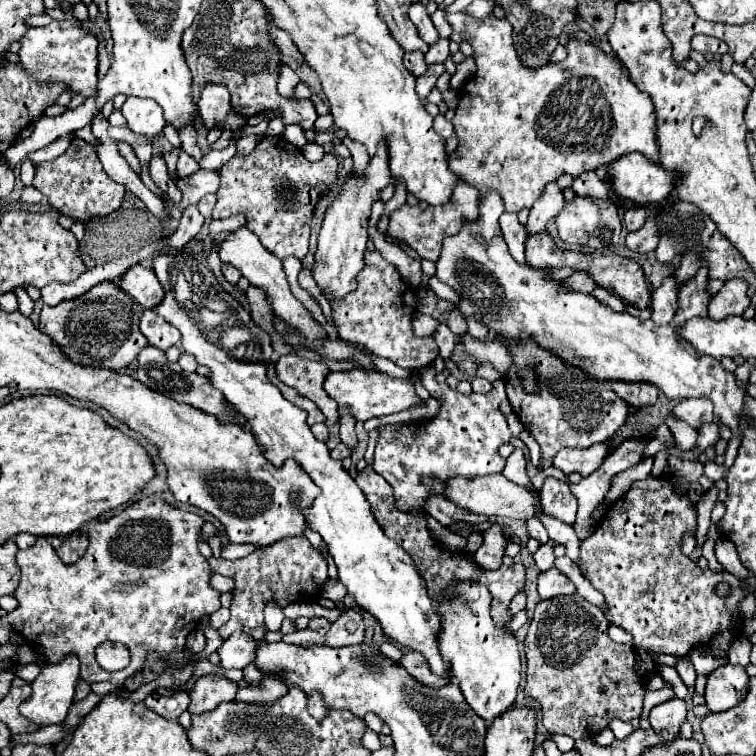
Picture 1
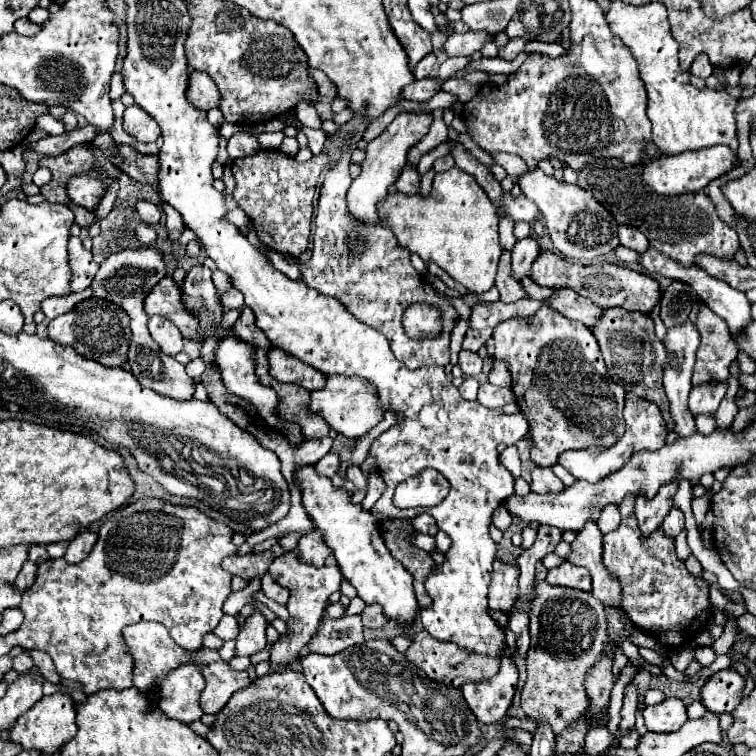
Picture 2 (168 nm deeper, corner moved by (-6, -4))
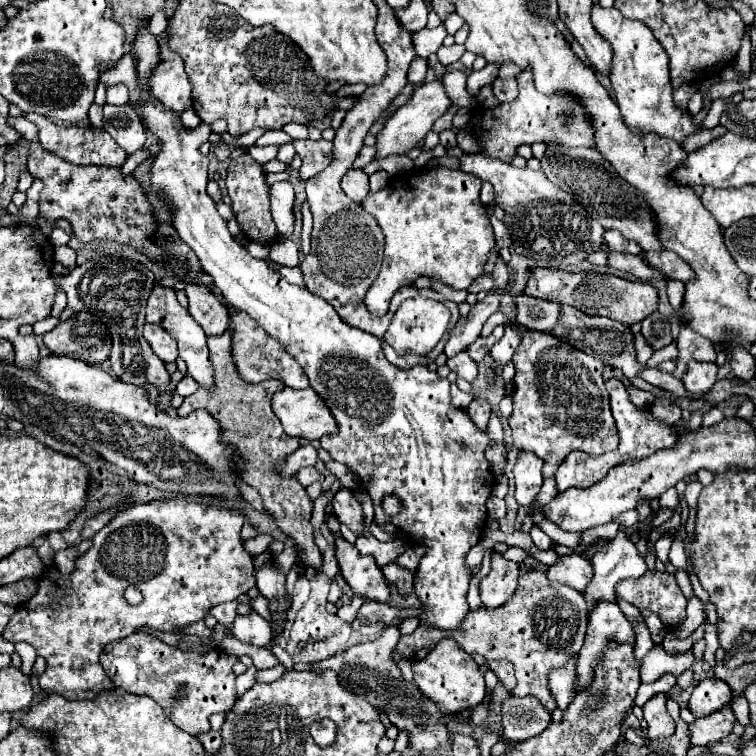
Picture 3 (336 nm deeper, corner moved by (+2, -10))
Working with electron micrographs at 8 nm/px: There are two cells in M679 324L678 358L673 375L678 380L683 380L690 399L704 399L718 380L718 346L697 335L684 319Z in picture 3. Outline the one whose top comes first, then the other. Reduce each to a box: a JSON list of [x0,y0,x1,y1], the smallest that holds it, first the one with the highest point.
[[673,319,718,380],[683,362,718,399]]

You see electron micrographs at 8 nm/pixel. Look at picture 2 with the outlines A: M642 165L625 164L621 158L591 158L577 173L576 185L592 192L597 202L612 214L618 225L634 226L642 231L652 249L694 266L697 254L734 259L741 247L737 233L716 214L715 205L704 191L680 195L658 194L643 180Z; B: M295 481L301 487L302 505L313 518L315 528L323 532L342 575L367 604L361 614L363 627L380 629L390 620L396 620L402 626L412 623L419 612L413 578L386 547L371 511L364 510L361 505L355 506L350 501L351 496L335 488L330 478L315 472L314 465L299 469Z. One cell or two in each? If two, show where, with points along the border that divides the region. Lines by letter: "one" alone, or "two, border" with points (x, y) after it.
A: one
B: two, border (367, 604), (377, 603), (381, 607), (382, 612), (391, 619)

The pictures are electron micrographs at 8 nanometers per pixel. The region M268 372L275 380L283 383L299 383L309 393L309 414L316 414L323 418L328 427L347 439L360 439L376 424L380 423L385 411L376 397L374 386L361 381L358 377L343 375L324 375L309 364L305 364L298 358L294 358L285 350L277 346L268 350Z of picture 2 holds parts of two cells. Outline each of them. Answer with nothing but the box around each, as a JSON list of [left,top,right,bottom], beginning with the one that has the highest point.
[[267,346,327,393],[309,375,385,439]]

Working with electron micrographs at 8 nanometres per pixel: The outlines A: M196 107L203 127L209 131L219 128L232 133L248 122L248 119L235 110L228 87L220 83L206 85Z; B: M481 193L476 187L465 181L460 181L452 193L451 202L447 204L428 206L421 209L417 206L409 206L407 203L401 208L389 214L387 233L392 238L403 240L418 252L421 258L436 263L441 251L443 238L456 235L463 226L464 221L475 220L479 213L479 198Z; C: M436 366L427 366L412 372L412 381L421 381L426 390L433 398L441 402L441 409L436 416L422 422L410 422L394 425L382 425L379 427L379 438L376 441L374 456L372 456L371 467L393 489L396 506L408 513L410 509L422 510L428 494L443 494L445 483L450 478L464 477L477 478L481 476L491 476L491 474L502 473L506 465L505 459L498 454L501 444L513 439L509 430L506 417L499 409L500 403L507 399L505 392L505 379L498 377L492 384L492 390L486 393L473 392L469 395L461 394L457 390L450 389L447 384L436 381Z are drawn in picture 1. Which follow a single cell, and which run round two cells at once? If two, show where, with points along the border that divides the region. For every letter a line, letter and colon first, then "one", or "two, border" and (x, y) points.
A: one
B: one
C: one

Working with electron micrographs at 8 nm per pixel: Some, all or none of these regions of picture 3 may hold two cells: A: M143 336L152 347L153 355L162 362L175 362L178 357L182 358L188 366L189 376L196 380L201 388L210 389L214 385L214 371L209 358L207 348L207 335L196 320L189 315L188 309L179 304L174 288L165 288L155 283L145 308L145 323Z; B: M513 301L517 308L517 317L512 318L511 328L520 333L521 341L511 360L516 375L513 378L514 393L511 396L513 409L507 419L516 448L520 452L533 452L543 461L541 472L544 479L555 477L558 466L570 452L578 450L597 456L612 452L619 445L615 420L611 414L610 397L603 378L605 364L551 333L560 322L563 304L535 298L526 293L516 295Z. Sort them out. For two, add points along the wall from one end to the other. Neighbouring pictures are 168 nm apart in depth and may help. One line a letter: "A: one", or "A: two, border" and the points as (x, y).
A: two, border (145, 323), (158, 323), (175, 341), (179, 356)
B: two, border (515, 318), (521, 327), (550, 331)

